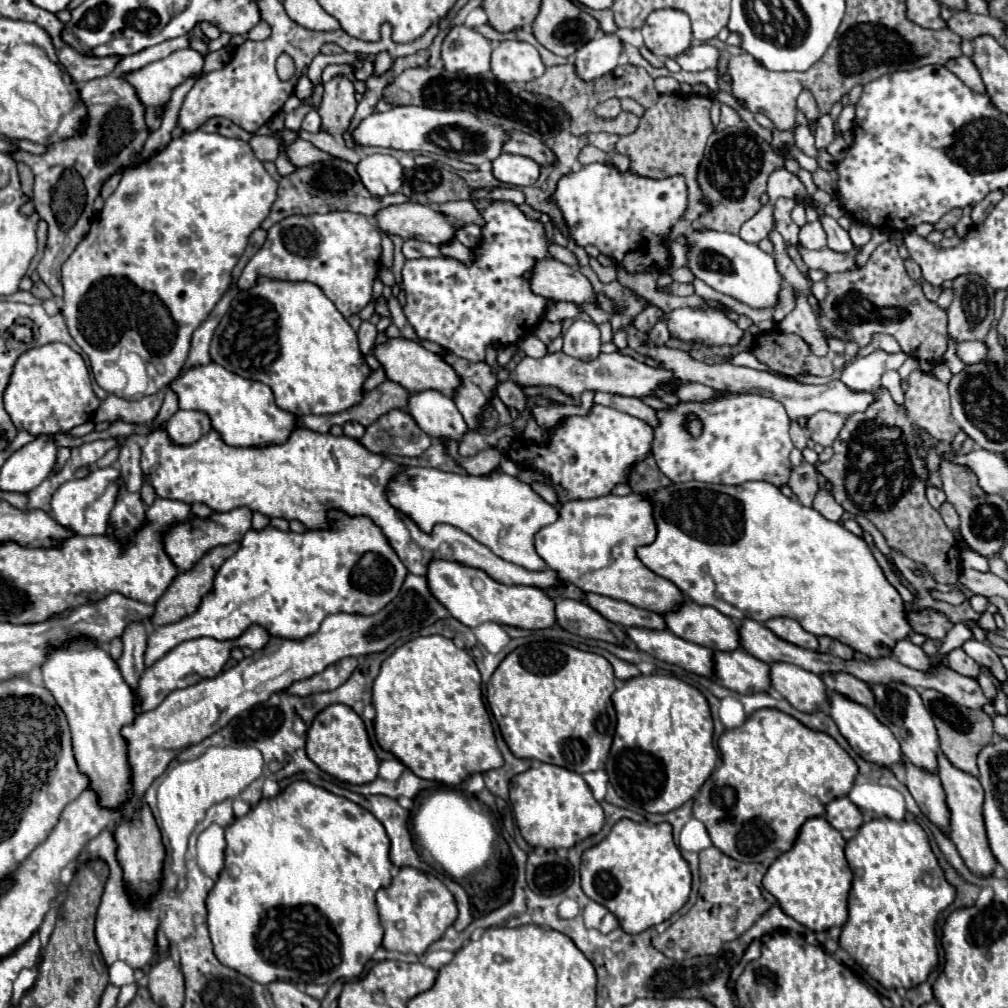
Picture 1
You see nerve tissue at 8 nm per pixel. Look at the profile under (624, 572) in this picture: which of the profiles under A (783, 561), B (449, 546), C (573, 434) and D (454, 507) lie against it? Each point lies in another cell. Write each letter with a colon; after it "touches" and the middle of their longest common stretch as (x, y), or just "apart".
A: touches (651, 543)
B: touches (556, 573)
C: touches (585, 498)
D: touches (537, 533)

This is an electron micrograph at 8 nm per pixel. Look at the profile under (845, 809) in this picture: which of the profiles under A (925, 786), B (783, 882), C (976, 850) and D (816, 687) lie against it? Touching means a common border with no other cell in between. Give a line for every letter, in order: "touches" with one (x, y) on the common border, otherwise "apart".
A: apart
B: touches (833, 826)
C: apart
D: apart

